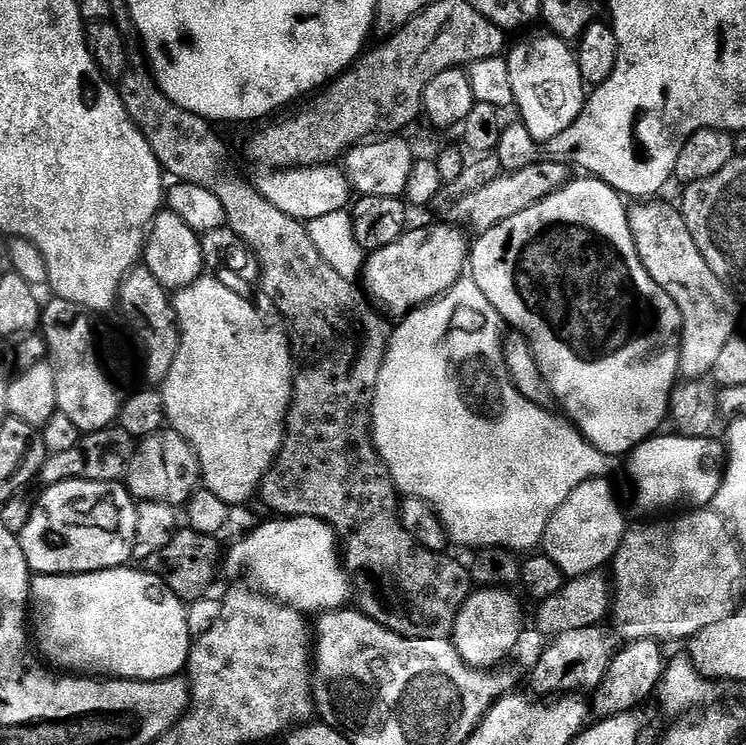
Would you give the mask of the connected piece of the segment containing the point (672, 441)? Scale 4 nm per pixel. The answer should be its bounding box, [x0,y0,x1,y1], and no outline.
[470,178,724,512]

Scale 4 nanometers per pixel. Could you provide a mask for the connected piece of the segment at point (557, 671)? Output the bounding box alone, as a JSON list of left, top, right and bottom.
[532,626,618,694]

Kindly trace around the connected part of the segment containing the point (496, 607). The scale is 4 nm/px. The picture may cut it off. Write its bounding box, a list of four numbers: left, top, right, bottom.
[450,586,520,669]

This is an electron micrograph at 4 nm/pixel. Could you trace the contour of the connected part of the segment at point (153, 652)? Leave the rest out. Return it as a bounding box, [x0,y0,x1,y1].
[30,566,194,680]

